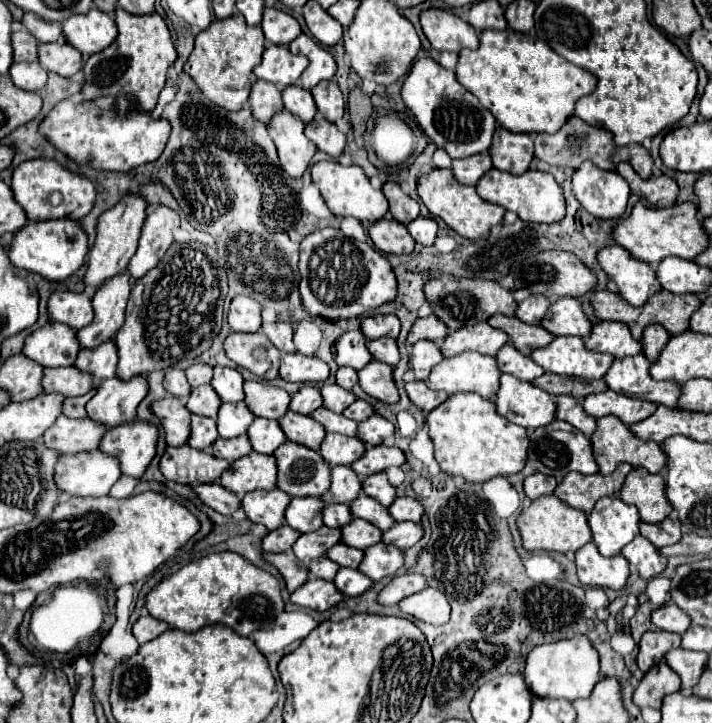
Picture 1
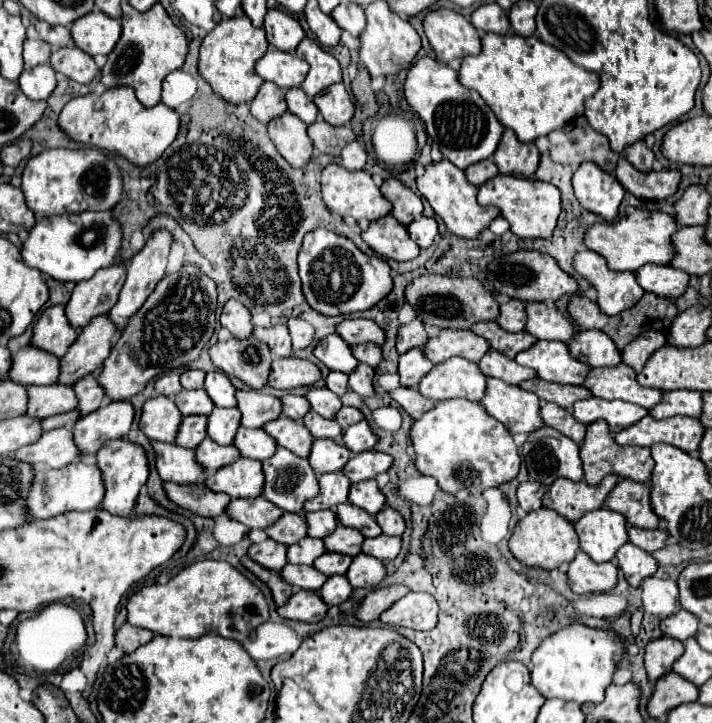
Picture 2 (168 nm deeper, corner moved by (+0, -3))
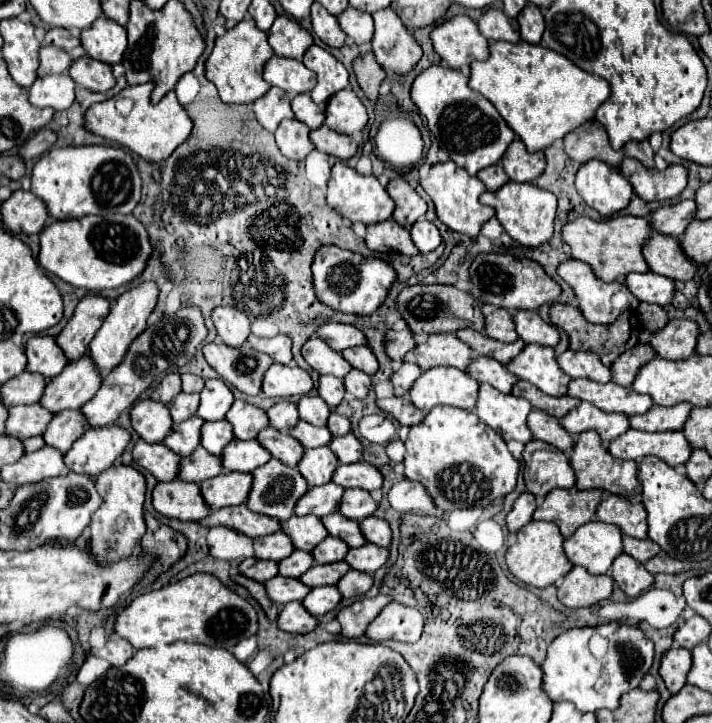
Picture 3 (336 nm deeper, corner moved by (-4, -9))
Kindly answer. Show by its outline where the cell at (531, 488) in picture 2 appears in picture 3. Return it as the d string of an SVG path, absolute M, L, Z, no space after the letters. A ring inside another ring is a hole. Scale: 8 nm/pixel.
M523 492L515 504L513 504L513 510L507 514L507 526L511 532L517 532L521 530L529 520L533 520L533 512L537 508L537 500L533 494L529 492Z

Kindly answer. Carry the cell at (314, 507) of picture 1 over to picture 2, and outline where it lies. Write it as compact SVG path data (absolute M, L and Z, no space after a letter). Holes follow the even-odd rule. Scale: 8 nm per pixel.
M285 512L275 524L265 528L265 534L271 540L283 544L283 546L297 544L301 538L305 538L303 514L289 514L289 512Z

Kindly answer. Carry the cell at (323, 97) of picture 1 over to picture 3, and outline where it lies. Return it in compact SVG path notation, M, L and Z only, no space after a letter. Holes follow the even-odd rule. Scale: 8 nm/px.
M351 88L337 92L325 110L325 124L341 134L361 132L367 124L367 112Z

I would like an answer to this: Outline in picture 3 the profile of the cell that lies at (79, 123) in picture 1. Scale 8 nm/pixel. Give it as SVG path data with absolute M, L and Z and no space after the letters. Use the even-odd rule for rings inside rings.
M153 82L141 84L141 86L127 86L117 96L109 98L105 102L93 104L85 112L85 128L105 140L117 142L119 146L135 152L145 162L167 160L175 152L175 148L185 142L185 138L189 136L189 132L193 128L193 122L187 116L187 112L183 110L183 106L177 102L173 90L167 92L159 104L149 102L151 90L153 90ZM117 98L131 98L131 110L127 114L121 114L115 108Z

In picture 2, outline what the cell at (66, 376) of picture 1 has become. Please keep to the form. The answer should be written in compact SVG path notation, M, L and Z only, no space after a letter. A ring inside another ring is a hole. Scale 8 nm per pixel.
M57 384L45 386L45 388L27 388L29 402L25 416L45 420L55 414L65 414L73 410L73 404L77 404L77 396L73 388L57 388Z

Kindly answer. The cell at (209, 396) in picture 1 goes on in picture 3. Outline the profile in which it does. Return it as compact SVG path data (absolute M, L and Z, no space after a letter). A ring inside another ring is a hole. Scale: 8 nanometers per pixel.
M177 394L177 398L173 398L173 402L169 404L173 422L185 422L185 418L191 418L197 414L197 406L199 406L199 394Z

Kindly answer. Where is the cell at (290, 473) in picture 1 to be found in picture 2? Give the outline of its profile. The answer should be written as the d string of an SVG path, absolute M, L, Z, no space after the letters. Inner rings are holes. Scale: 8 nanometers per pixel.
M285 448L263 462L263 496L285 512L301 512L303 502L319 492L317 474L309 468L307 458L293 456Z

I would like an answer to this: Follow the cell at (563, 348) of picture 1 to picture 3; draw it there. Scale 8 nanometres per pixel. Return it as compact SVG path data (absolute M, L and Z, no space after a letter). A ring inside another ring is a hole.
M527 344L521 354L517 354L509 364L507 370L535 384L541 392L551 396L567 394L567 386L571 378L557 366L557 354L553 348Z

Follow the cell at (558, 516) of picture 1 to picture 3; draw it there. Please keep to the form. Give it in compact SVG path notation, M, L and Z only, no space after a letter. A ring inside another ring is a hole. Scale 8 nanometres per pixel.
M531 520L527 526L523 526L517 532L517 542L513 546L509 546L509 550L505 554L509 572L517 580L531 584L535 588L545 588L549 584L555 584L559 578L563 578L573 568L569 558L565 558L563 542L565 542L565 538L561 536L561 532L557 530L557 526L553 522Z

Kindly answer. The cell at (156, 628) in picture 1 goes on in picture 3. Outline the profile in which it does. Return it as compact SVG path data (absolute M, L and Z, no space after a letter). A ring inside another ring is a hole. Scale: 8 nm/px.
M115 634L115 636L109 636L107 644L101 650L91 650L91 654L105 658L111 666L121 666L135 654L135 648L129 646L129 642L125 642L125 638L119 638Z

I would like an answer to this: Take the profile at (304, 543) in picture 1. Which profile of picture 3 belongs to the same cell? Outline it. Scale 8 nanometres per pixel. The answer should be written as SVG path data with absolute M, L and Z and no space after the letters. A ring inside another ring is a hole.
M295 550L291 556L287 556L287 558L283 558L279 562L279 574L281 576L299 578L311 566L313 566L313 554L311 552L303 552L303 550Z

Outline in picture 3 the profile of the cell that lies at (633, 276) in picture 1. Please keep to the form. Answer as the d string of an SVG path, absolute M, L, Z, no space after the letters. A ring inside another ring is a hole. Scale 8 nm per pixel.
M575 258L565 260L557 272L575 290L581 302L579 310L593 324L615 322L625 310L635 310L641 304L637 298L633 298L633 294L629 294L629 288L623 282L601 282L597 276L593 276L593 270L589 270L589 266L585 266L585 262L581 260L575 260Z

